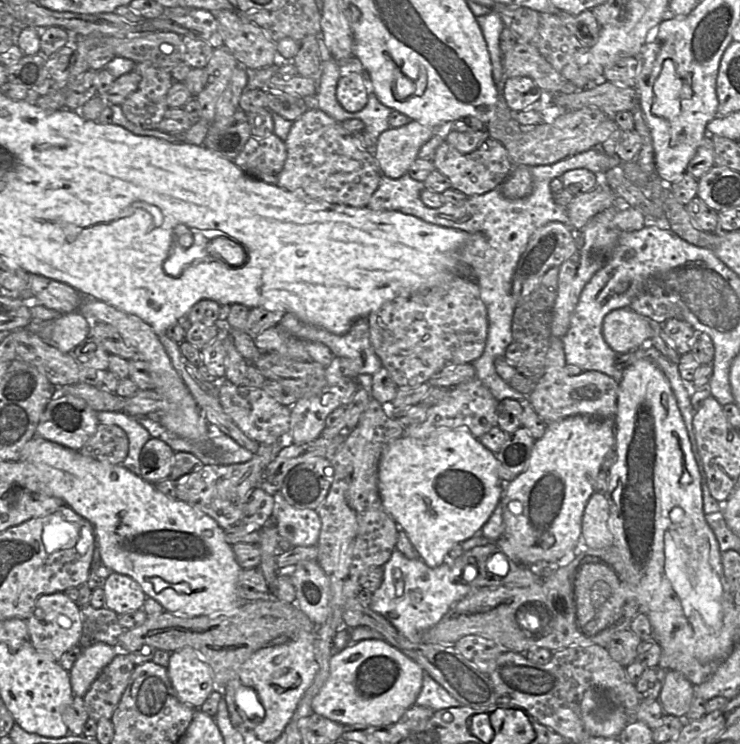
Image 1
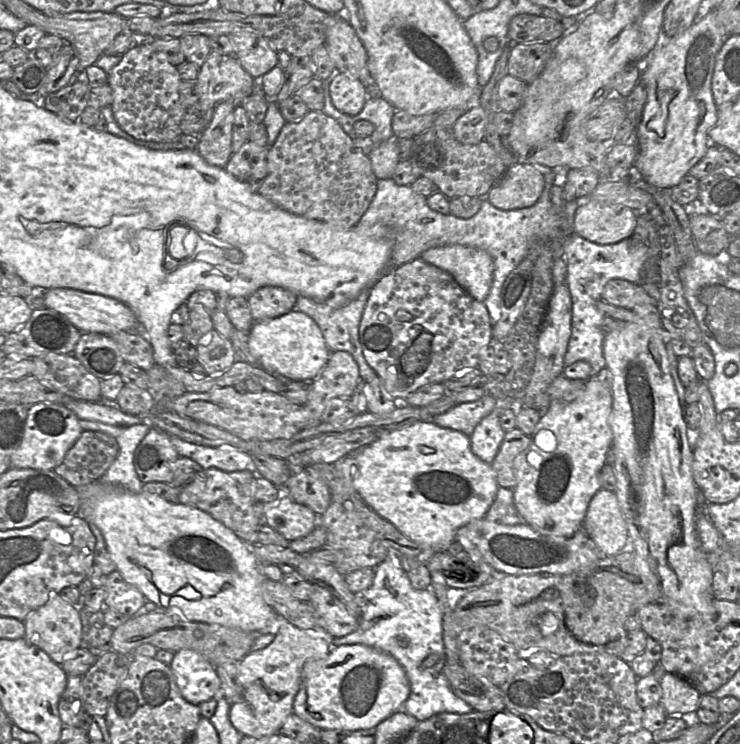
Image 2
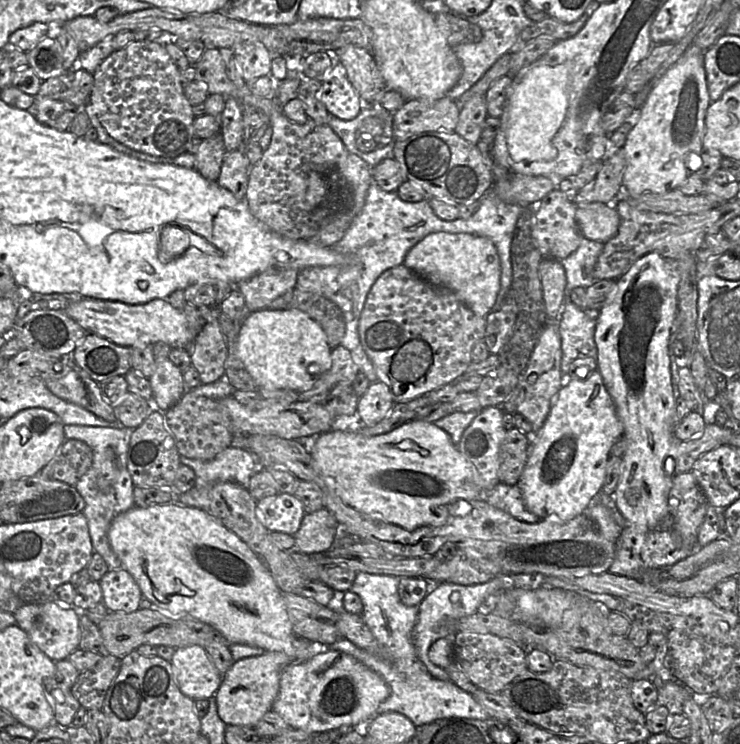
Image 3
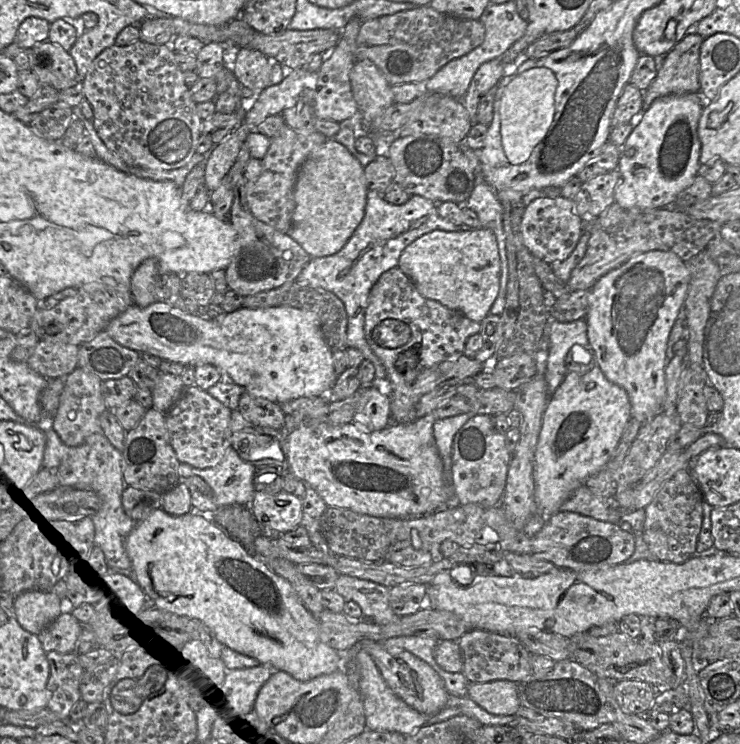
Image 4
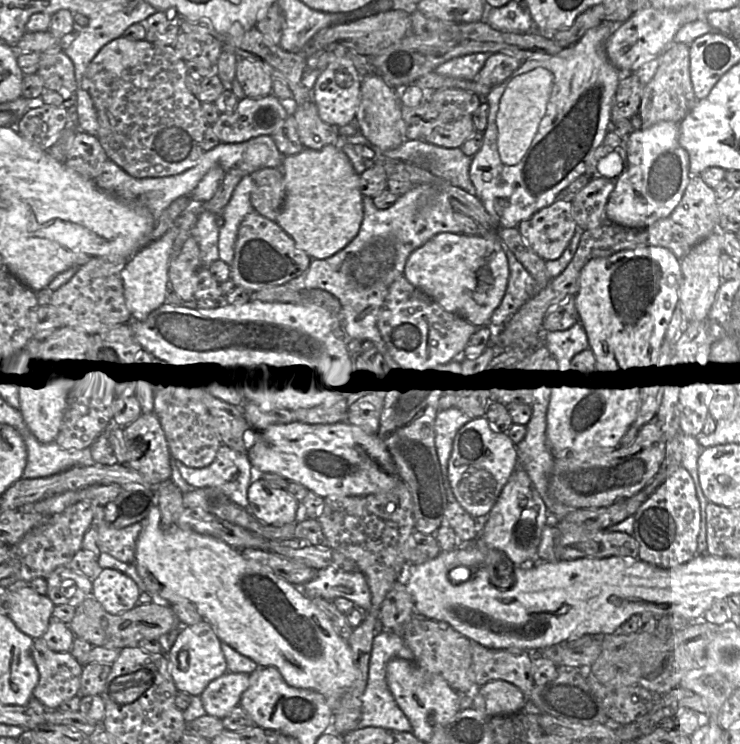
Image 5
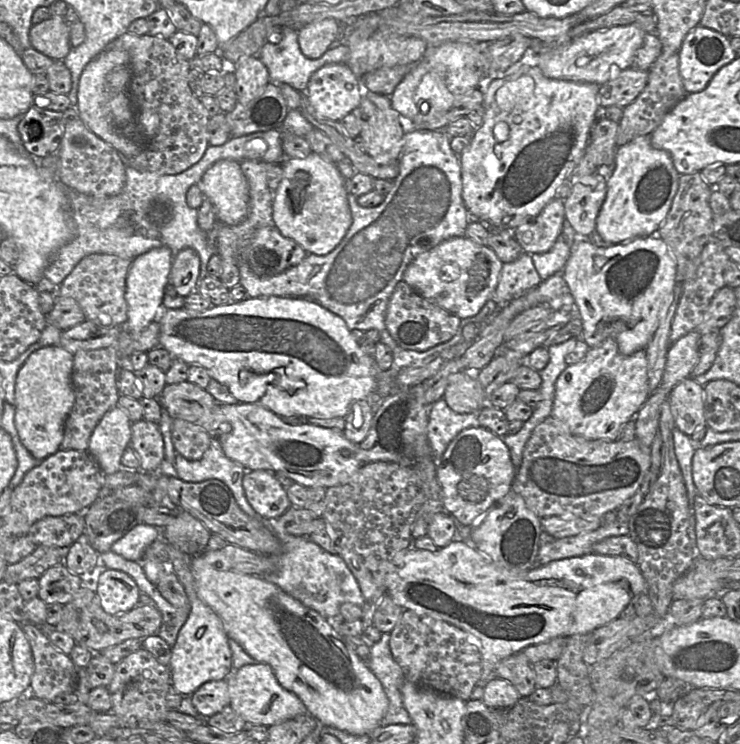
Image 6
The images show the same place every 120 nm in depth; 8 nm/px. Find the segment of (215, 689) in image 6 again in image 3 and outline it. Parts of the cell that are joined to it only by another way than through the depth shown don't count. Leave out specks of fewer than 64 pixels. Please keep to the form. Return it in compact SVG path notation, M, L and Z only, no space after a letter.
M265 651L262 655L235 661L222 676L222 683L215 693L218 715L226 725L254 728L269 711L277 698L280 677L293 660L282 652Z

